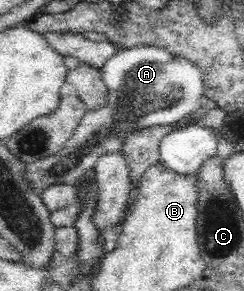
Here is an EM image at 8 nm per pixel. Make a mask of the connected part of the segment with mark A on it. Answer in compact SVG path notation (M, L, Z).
M148 45L118 49L116 54L111 56L101 67L101 78L109 88L108 105L95 111L87 110L77 124L73 135L59 153L27 164L26 176L30 178L34 196L37 197L35 193L41 194L45 188L55 184L64 183L74 186L84 172L95 168L95 162L104 154L121 152L122 138L126 134L131 134L132 130L142 130L142 128L150 128L150 126L164 126L178 122L200 105L200 98L203 95L203 75L200 68L197 68L187 58Z

